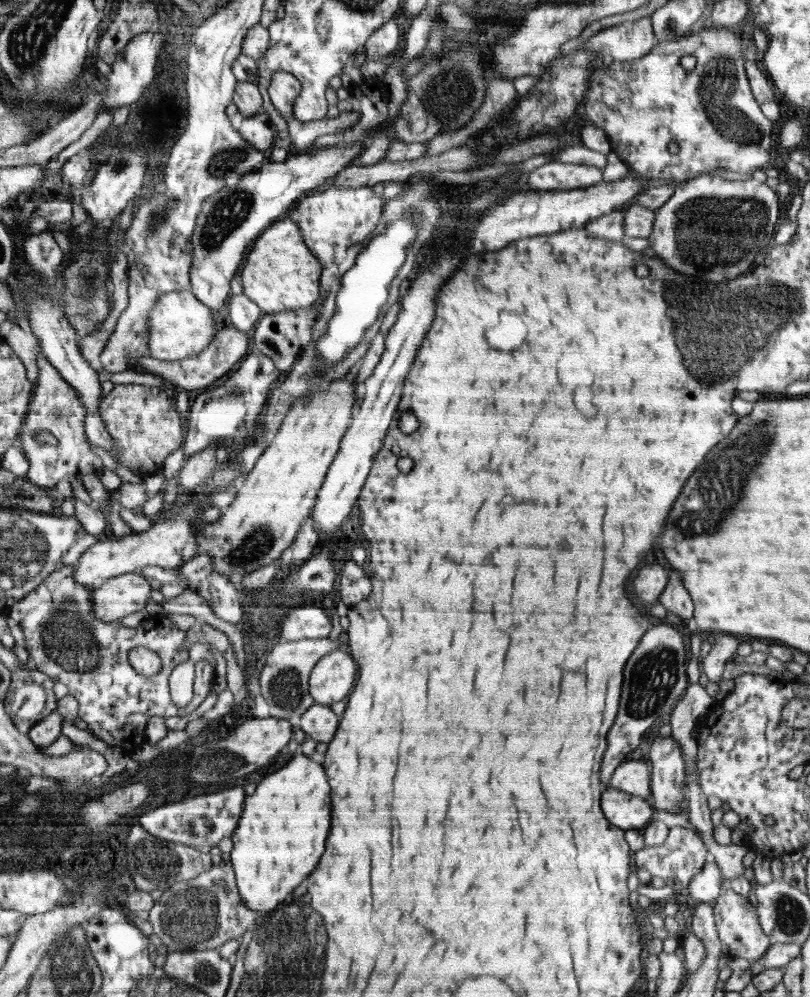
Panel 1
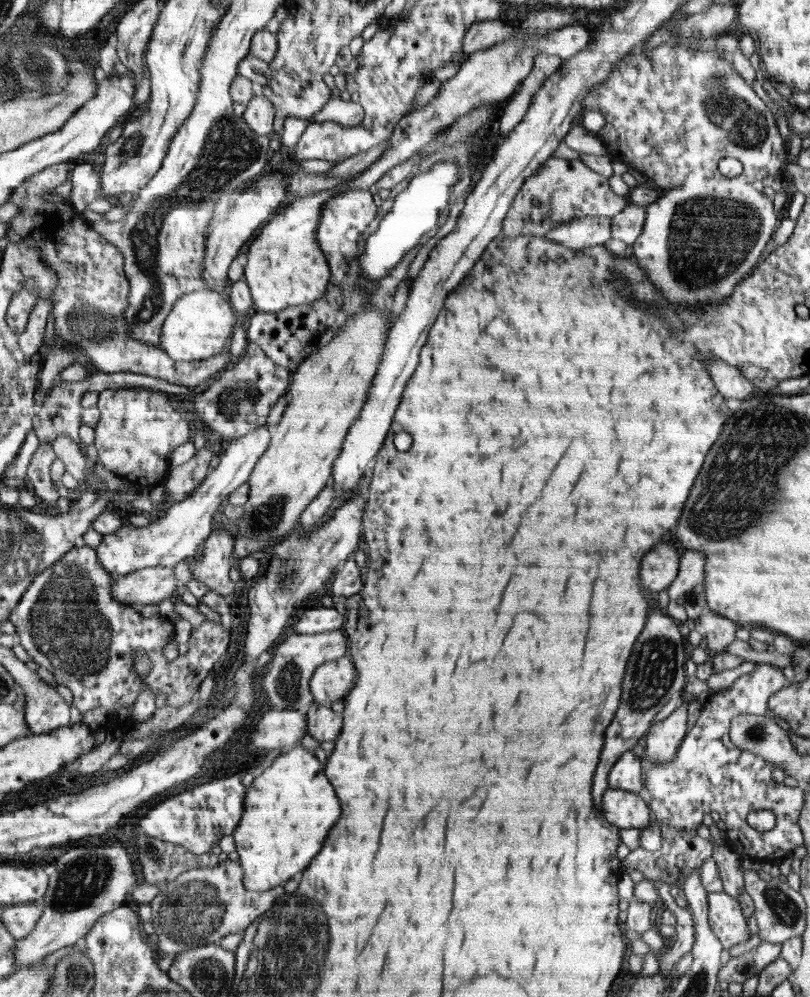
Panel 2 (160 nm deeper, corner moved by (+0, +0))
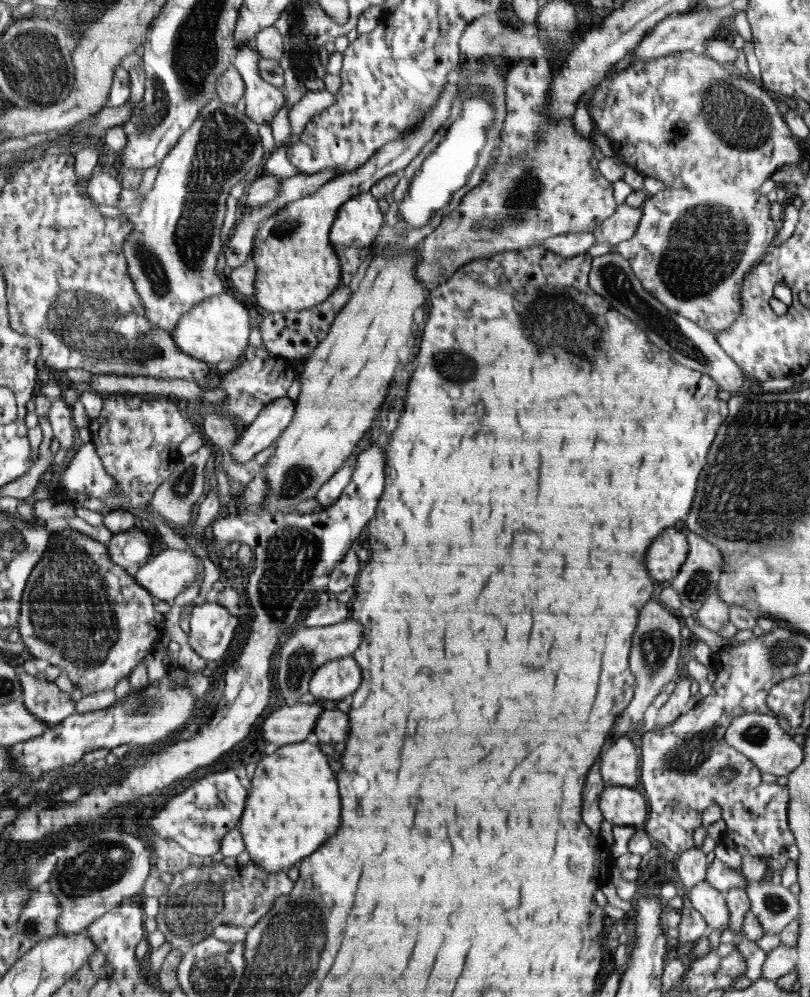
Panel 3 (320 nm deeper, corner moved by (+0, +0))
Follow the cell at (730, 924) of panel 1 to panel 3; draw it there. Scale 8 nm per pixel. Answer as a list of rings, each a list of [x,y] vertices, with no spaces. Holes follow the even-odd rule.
[[[706,879],[689,890],[688,900],[691,906],[706,919],[709,931],[716,929],[722,934],[730,928],[725,893],[716,890],[709,882],[706,882]]]

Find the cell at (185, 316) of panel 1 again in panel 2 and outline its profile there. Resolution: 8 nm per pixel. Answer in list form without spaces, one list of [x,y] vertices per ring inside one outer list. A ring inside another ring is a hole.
[[[200,289],[180,297],[172,306],[171,314],[164,322],[160,346],[168,352],[168,355],[176,361],[200,361],[206,360],[215,354],[220,354],[226,346],[226,340],[234,335],[234,310],[229,302],[226,292]]]

